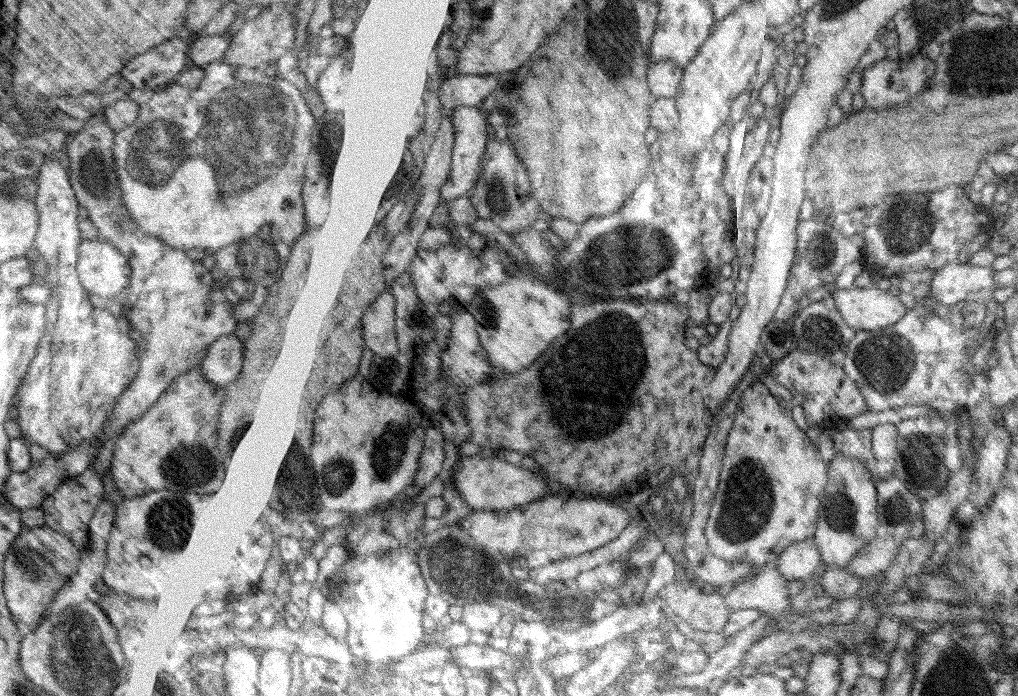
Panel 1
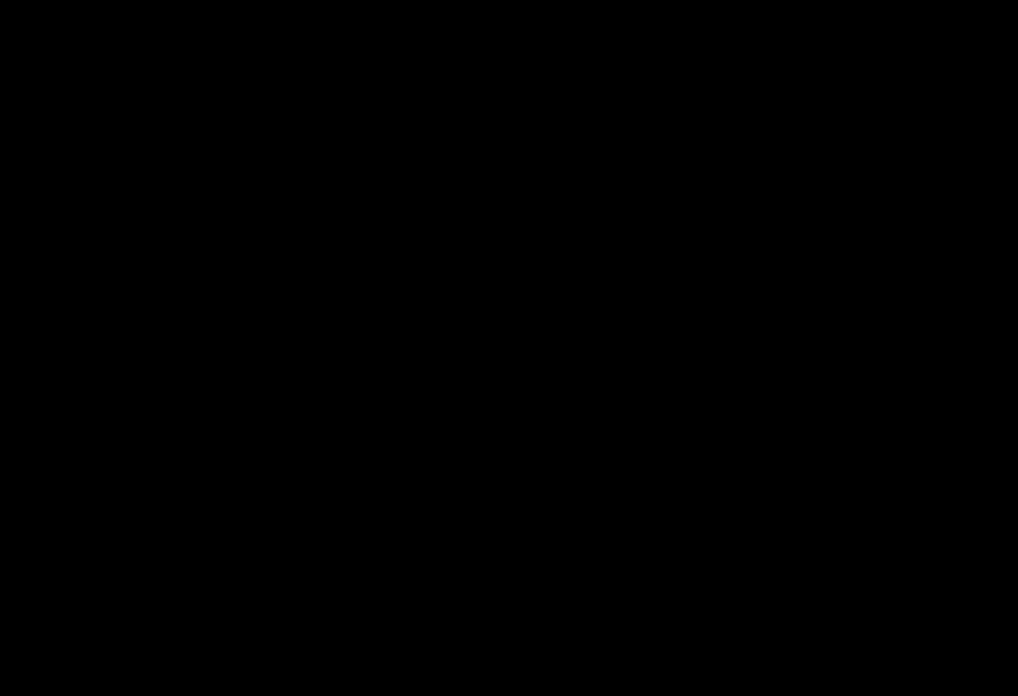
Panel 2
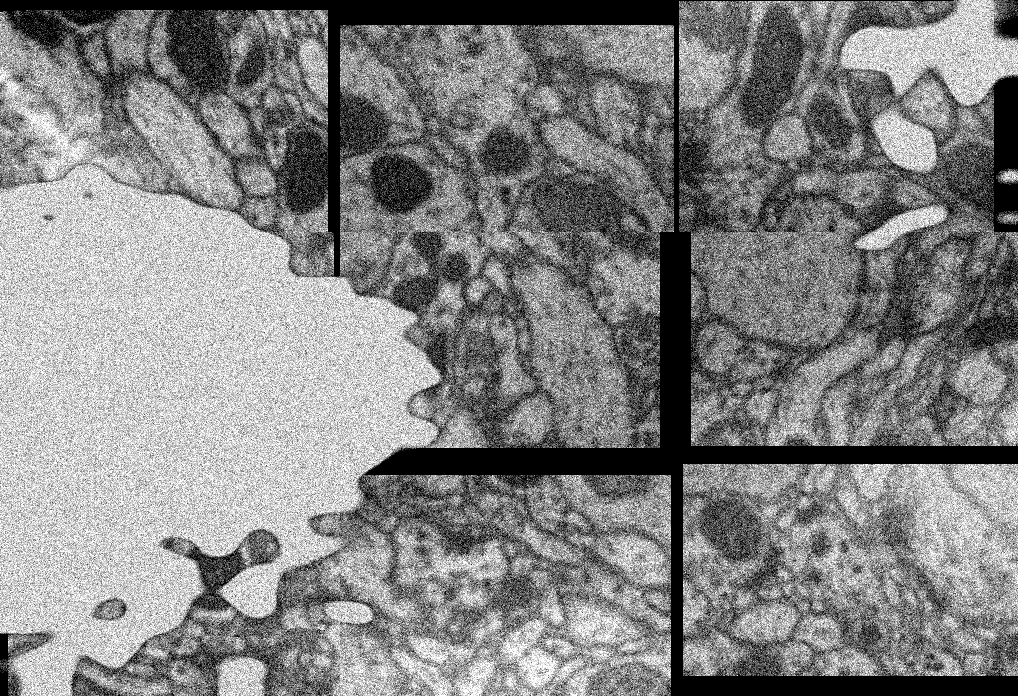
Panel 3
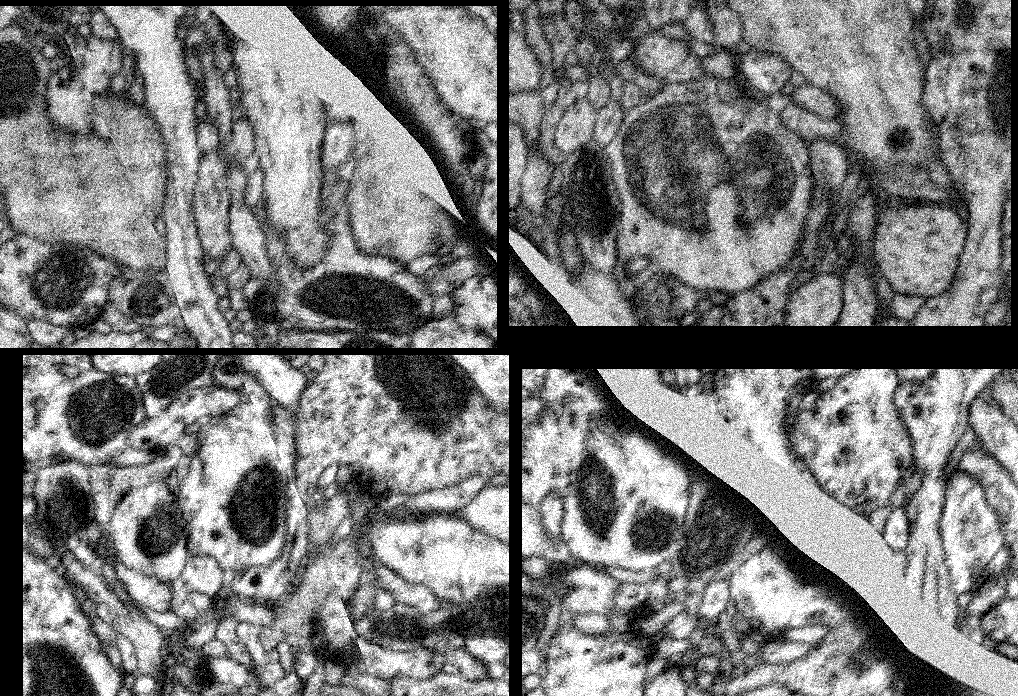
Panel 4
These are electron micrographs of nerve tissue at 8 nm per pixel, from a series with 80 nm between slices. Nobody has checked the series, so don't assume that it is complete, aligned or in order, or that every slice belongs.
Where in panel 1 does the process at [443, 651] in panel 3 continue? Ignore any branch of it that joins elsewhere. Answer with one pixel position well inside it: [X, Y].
[455, 91]

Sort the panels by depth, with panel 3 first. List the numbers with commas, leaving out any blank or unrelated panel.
3, 1, 4

